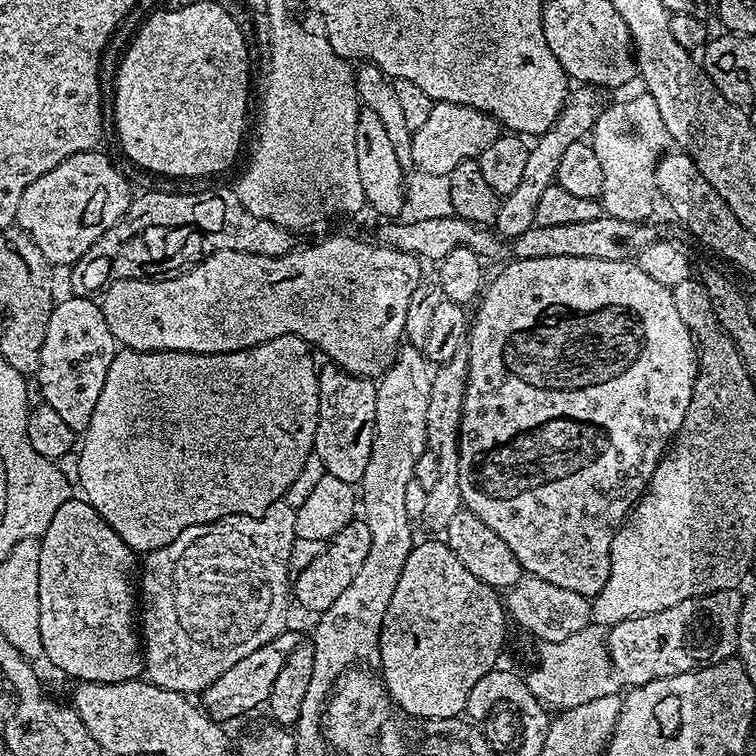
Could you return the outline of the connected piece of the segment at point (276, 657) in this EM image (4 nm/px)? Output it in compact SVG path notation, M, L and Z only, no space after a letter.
M285 630L280 635L279 643L273 642L254 650L254 654L246 654L242 662L234 662L234 666L230 666L230 670L226 670L222 678L218 678L209 688L204 689L202 708L212 720L225 722L224 720L232 720L243 712L254 711L259 704L260 707L267 705L270 690L274 690L274 682L282 671L285 655L294 651L302 642L302 636L292 631Z

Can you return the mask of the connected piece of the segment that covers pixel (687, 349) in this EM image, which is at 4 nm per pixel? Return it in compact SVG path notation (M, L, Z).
M530 258L529 260L513 259L512 264L508 264L496 277L491 277L490 283L482 293L479 301L480 309L474 312L474 319L470 324L468 343L466 345L466 357L468 356L468 385L464 395L464 406L462 412L462 422L460 423L460 465L458 466L458 486L460 487L459 499L464 500L463 507L469 512L473 512L510 550L514 550L514 558L518 558L521 569L528 576L536 576L539 580L554 582L554 586L562 586L562 590L574 590L574 594L582 594L589 598L594 598L606 586L606 578L610 578L610 546L614 542L614 534L620 525L627 520L629 513L641 500L644 491L648 488L648 483L652 481L654 470L658 466L664 453L668 451L673 443L673 437L682 426L683 418L686 417L686 410L690 410L690 402L694 394L694 382L696 373L700 370L698 359L698 345L692 330L682 322L678 314L678 306L674 306L674 294L672 289L660 276L651 276L640 269L639 263L629 260L599 260L598 258Z

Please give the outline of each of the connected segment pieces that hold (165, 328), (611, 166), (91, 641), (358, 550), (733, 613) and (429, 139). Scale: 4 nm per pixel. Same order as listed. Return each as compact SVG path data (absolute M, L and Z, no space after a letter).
M328 236L305 248L297 246L284 256L218 250L218 254L210 254L201 264L171 278L115 280L102 292L106 326L110 326L117 345L133 352L218 354L253 348L279 336L301 336L309 346L320 347L337 368L355 376L379 378L395 361L404 340L406 309L414 286L421 282L422 261L368 240Z
M640 90L637 96L621 104L609 103L598 122L594 122L590 143L598 162L602 165L602 212L626 222L651 221L656 212L656 200L661 199L658 190L656 167L670 141L666 122L658 114L658 105L647 90Z
M83 498L62 503L39 542L38 631L42 634L43 659L49 660L58 671L73 676L76 682L112 684L137 679L144 672L142 636L134 611L138 604L134 595L137 553L110 530L98 510Z
M354 518L338 534L334 534L331 540L323 545L324 548L300 573L294 576L294 600L301 604L306 611L312 614L324 612L333 605L346 586L353 582L365 565L366 556L370 551L370 529L364 518Z
M727 588L694 598L686 598L686 602L678 602L678 606L666 606L666 610L658 610L654 614L645 616L632 616L628 620L611 625L607 629L608 653L617 677L625 685L635 686L654 682L658 678L697 672L699 668L708 668L712 664L720 664L723 660L729 659L737 651L736 643L744 598L743 591Z
M438 100L433 103L426 123L418 126L418 130L412 134L413 162L421 172L448 176L458 162L477 159L486 146L490 146L500 135L502 125L490 114L470 106Z

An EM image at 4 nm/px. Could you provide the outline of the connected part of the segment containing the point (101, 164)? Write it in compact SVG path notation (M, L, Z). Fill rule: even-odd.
M100 150L74 154L42 178L34 178L18 201L16 224L32 239L34 246L53 266L71 266L82 258L126 214L132 205L134 191L128 180L100 153Z

